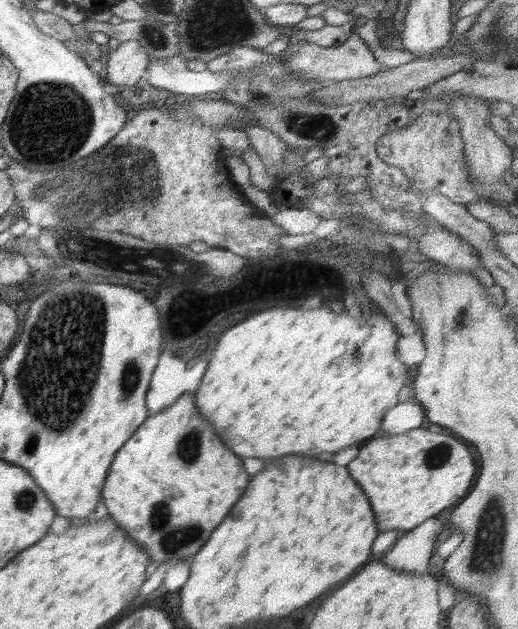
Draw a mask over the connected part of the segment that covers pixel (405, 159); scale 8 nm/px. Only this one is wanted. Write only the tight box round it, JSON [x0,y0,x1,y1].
[377,111,482,205]

